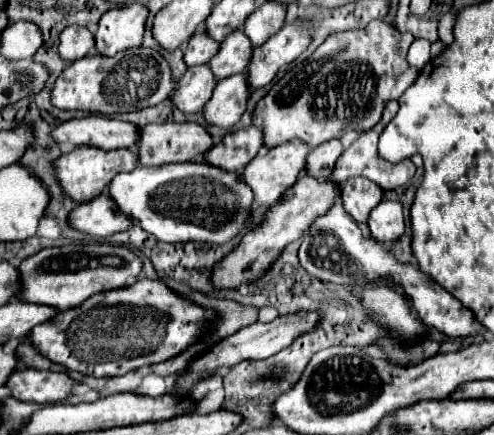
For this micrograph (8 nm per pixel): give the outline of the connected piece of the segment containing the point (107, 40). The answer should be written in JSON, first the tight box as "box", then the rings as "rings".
{"box":[95,3,149,55],"rings":[[[129,3],[129,5],[117,5],[109,9],[101,21],[99,21],[99,31],[95,33],[95,49],[101,55],[115,55],[117,51],[125,51],[131,47],[141,45],[143,33],[145,33],[145,23],[147,23],[149,9],[139,3]]]}

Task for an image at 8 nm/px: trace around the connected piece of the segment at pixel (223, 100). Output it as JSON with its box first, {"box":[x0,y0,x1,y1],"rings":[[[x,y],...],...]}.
{"box":[203,71,251,127],"rings":[[[247,71],[221,79],[209,99],[203,115],[207,123],[217,127],[233,127],[247,109],[247,101],[251,97],[251,85]]]}

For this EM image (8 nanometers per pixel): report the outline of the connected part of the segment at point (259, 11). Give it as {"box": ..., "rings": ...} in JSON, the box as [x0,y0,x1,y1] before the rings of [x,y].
{"box":[245,1,287,47],"rings":[[[263,1],[245,21],[245,35],[251,39],[253,47],[263,45],[271,35],[275,35],[275,31],[279,31],[279,27],[283,27],[285,23],[285,13],[287,7],[283,3],[275,3],[275,1]]]}

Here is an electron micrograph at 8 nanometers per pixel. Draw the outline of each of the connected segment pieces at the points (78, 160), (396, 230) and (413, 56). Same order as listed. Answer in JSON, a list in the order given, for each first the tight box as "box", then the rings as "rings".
[{"box":[55,147,139,203],"rings":[[[75,147],[71,153],[61,155],[55,161],[55,171],[61,181],[65,193],[69,193],[75,201],[85,203],[99,197],[111,183],[111,179],[119,173],[133,171],[139,165],[139,155],[133,149],[111,149],[103,151],[99,147]]]},{"box":[367,199,403,241],"rings":[[[383,199],[367,221],[371,235],[381,241],[391,241],[403,235],[403,205],[397,199]]]},{"box":[407,39,431,70],"rings":[[[415,39],[409,47],[409,55],[407,55],[407,61],[411,65],[415,65],[417,69],[421,70],[423,65],[431,59],[431,43],[427,39]]]}]

